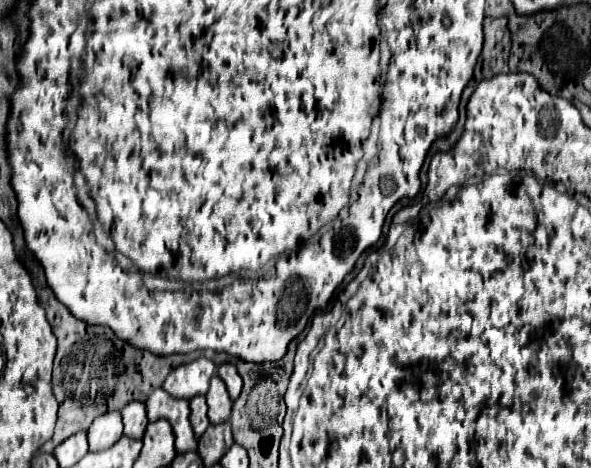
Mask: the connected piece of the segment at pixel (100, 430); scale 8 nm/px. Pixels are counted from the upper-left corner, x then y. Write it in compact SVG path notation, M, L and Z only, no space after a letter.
M105 412L101 416L97 416L91 424L91 428L87 430L87 438L89 438L89 450L91 452L99 452L99 450L107 450L111 448L119 438L123 436L123 420L121 420L121 412Z

